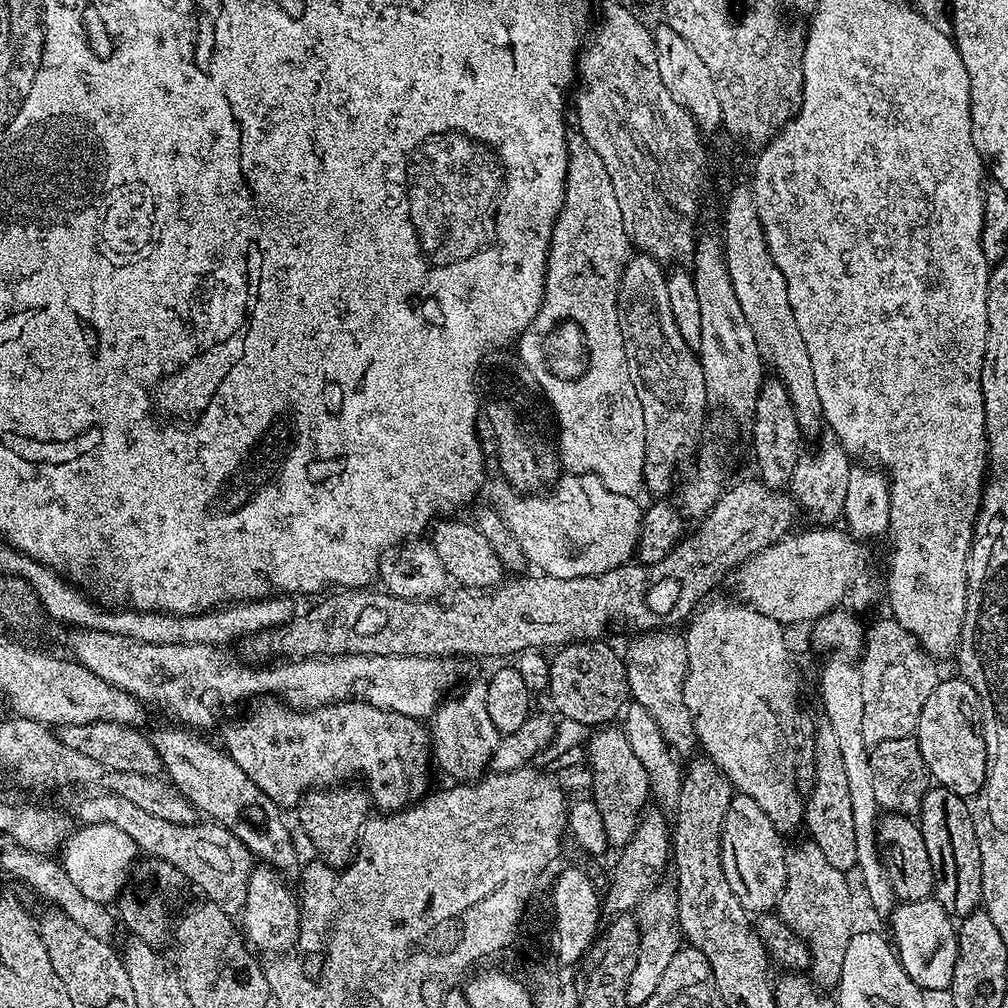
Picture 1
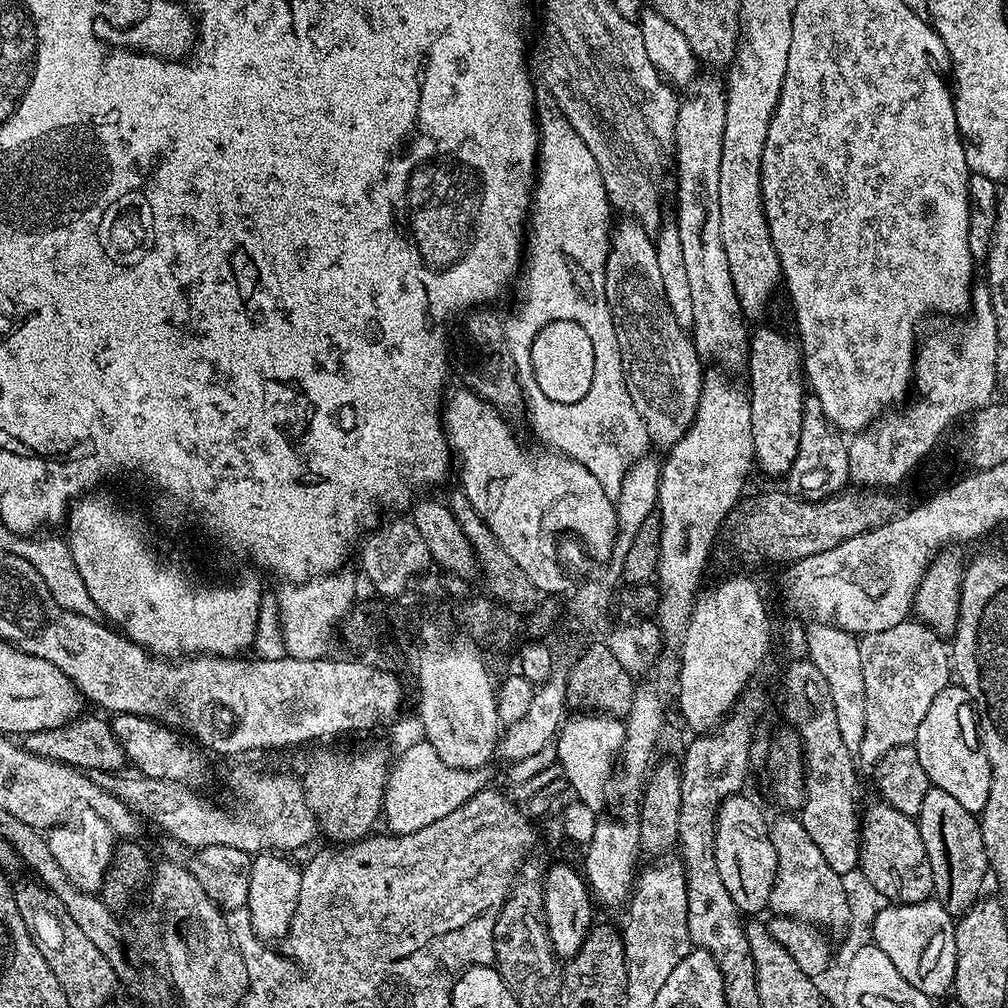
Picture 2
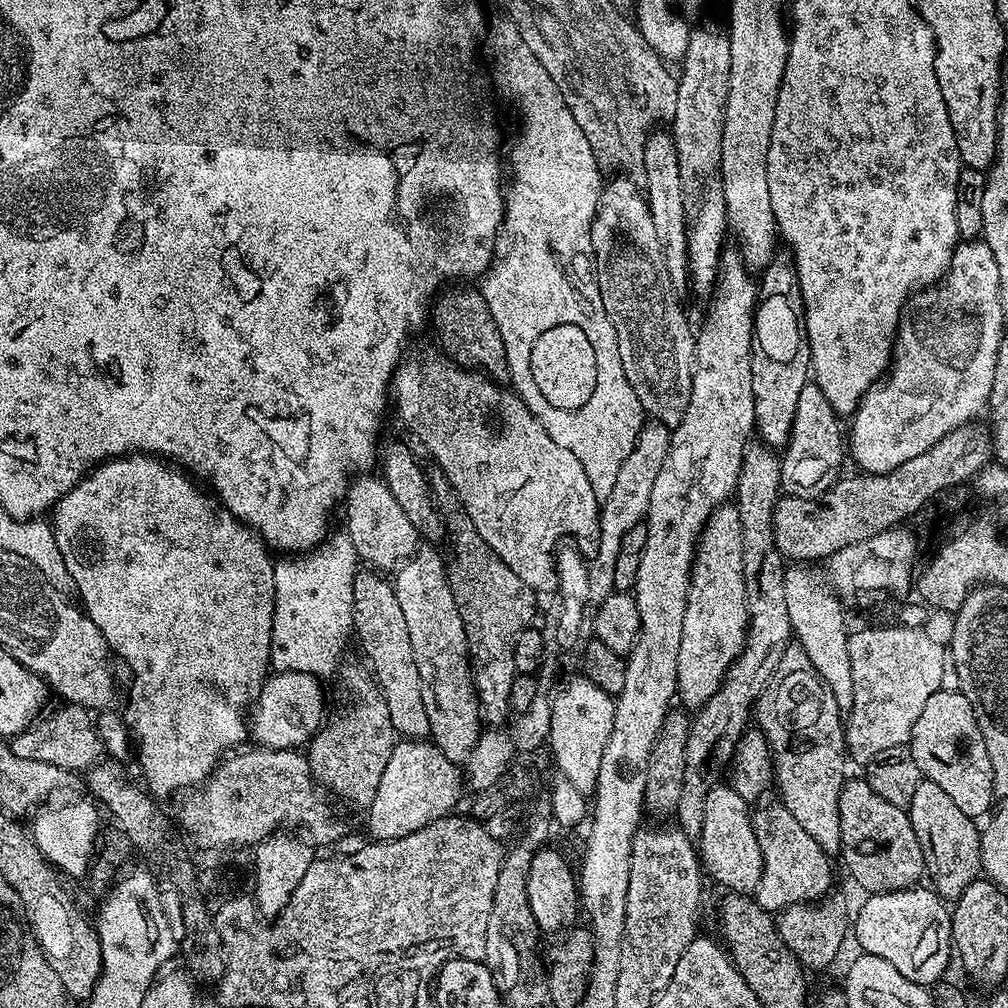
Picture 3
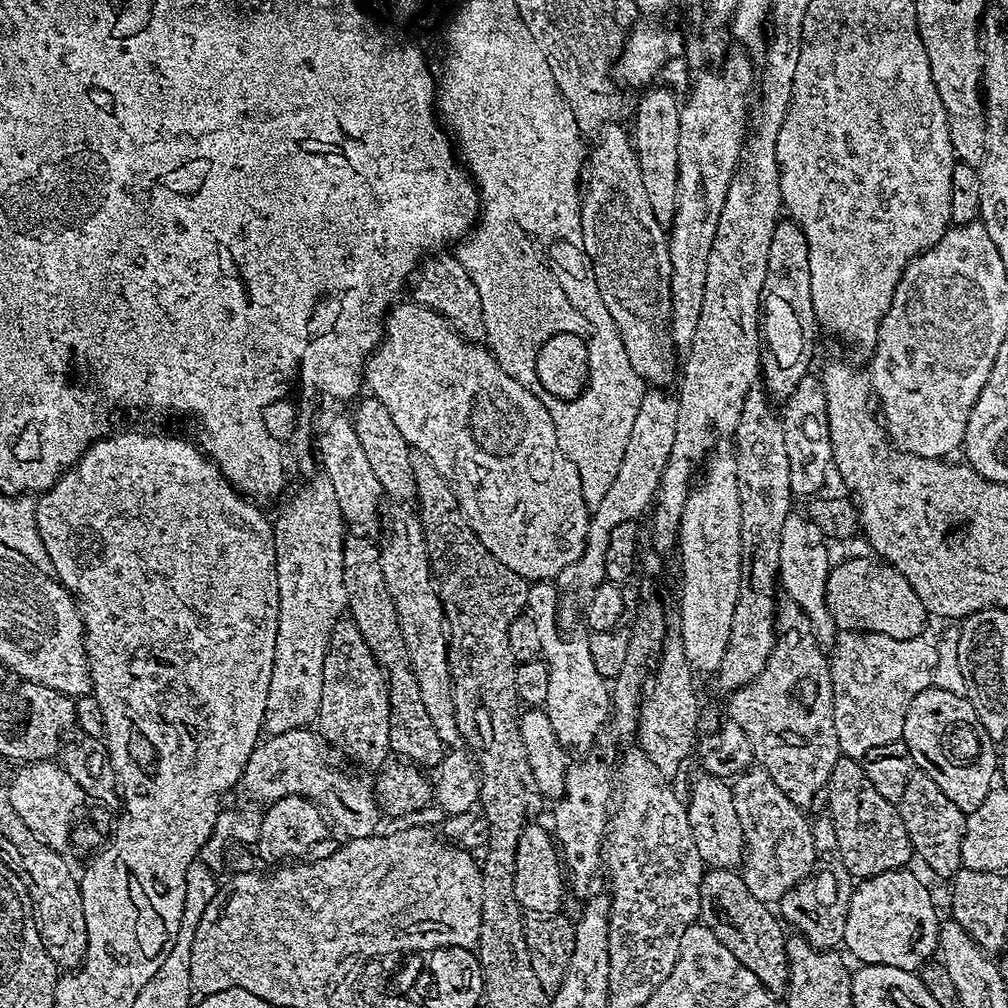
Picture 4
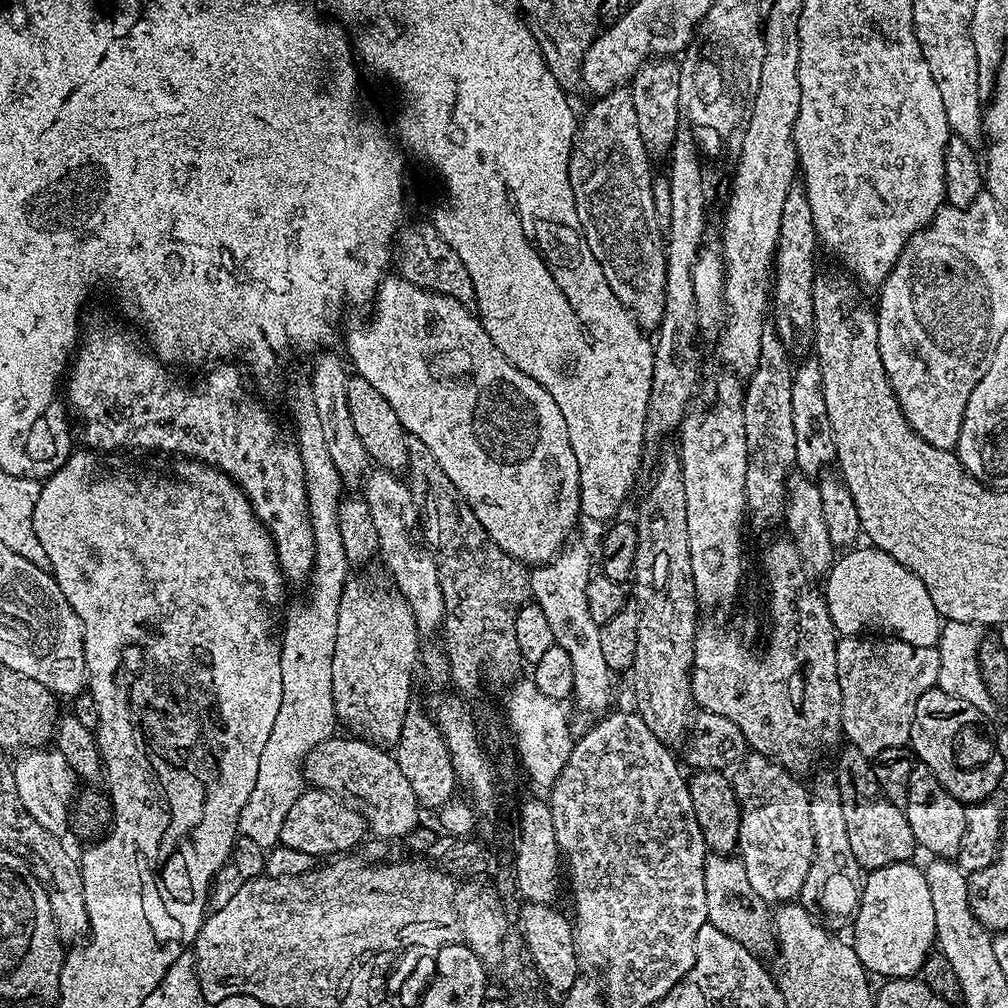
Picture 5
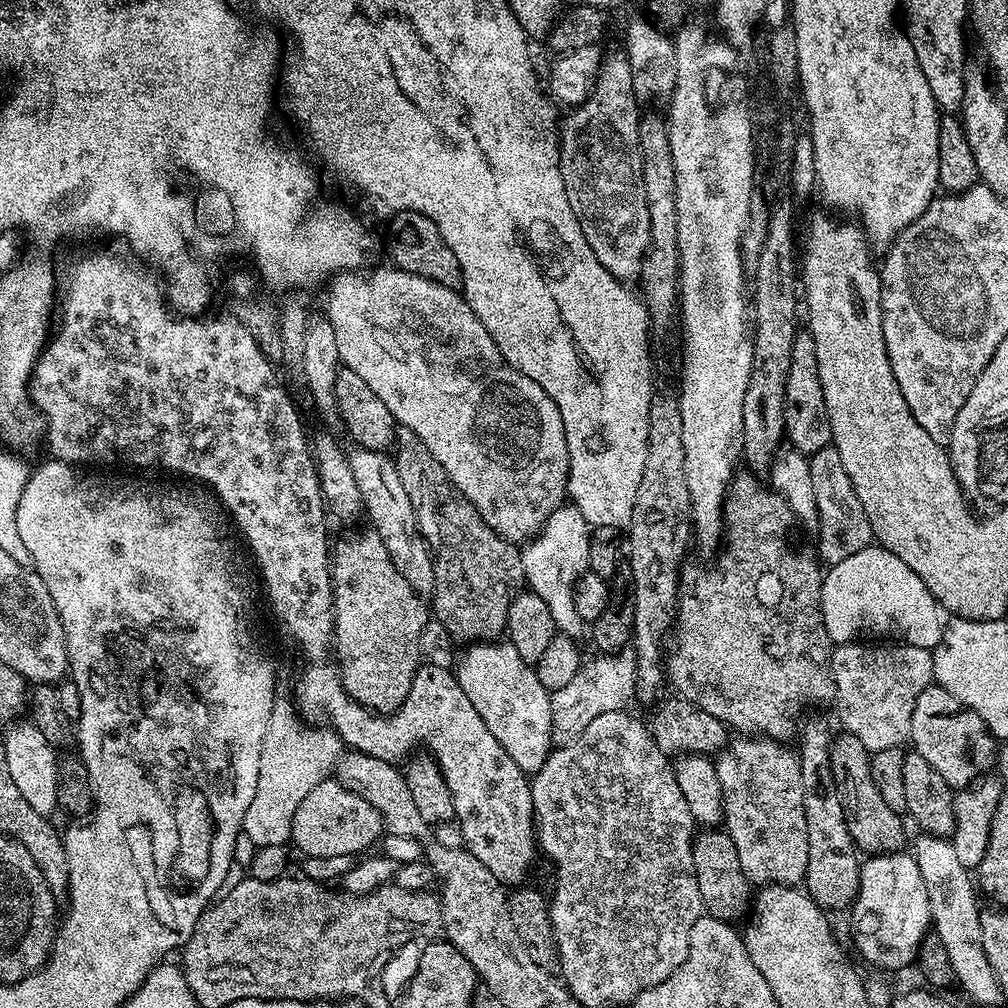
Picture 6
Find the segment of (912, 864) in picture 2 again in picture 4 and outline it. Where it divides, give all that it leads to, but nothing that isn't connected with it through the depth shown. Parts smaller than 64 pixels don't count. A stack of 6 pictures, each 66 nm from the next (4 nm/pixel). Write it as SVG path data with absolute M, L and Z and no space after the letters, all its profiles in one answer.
M847 758L838 761L828 782L826 808L832 811L832 824L836 827L836 840L840 846L839 859L849 876L871 878L899 872L908 859L913 859L914 849L899 807L874 790L874 782L870 782L864 773L863 763Z

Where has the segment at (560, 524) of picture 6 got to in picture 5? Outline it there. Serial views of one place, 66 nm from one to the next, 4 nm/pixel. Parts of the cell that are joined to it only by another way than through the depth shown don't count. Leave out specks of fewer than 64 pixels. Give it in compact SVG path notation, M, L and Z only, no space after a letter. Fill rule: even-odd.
M582 545L565 547L551 564L536 566L530 572L531 599L546 614L550 622L555 647L568 657L570 665L570 692L576 695L576 704L588 712L603 713L608 707L608 695L612 692L614 672L607 668L602 658L601 625L590 618L586 602L586 586L590 579L588 572L588 552ZM606 707L606 708L604 708ZM604 708L604 709L603 709Z

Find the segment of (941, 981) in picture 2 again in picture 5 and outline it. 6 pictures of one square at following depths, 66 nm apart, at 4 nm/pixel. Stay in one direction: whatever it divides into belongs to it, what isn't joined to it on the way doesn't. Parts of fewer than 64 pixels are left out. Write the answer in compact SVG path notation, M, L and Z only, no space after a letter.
M905 862L903 864L891 864L885 868L874 868L867 873L868 881L863 881L862 887L860 888L860 899L858 901L858 907L854 917L854 923L851 925L852 937L850 937L850 943L852 948L858 954L858 958L862 962L862 966L868 969L869 973L875 974L876 972L880 978L912 978L917 975L923 969L924 959L930 955L933 951L934 945L936 944L936 923L934 922L934 902L930 898L930 886L926 882L924 877L924 868L918 866L915 868L915 863Z

